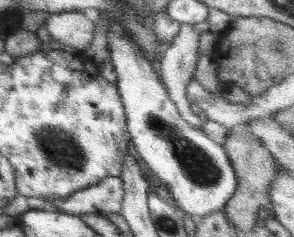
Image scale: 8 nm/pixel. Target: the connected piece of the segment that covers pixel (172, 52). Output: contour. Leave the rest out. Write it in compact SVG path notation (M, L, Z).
M180 23L178 35L172 40L171 46L158 57L156 70L163 86L167 89L169 98L175 103L183 120L186 120L193 126L201 127L203 122L199 119L199 115L195 115L191 111L190 102L186 97L186 86L191 82L198 63L199 52L197 49L199 46L199 35L192 24Z

